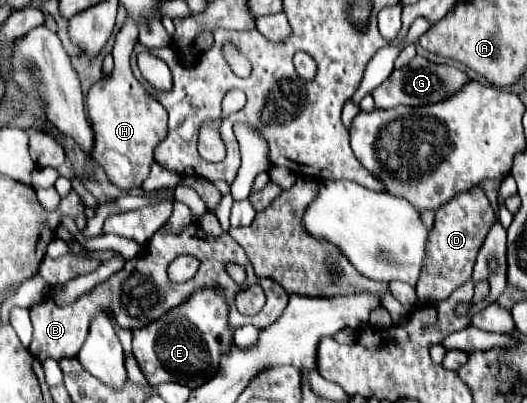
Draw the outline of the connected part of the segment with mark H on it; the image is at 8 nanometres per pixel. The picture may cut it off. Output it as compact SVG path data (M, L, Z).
M126 18L124 26L116 34L114 44L114 72L108 80L96 82L88 92L88 116L92 120L96 148L94 160L102 166L112 184L122 190L138 188L148 176L148 168L154 162L154 148L166 136L168 114L164 108L144 90L144 86L134 78L130 70L130 54L138 40L138 22Z

